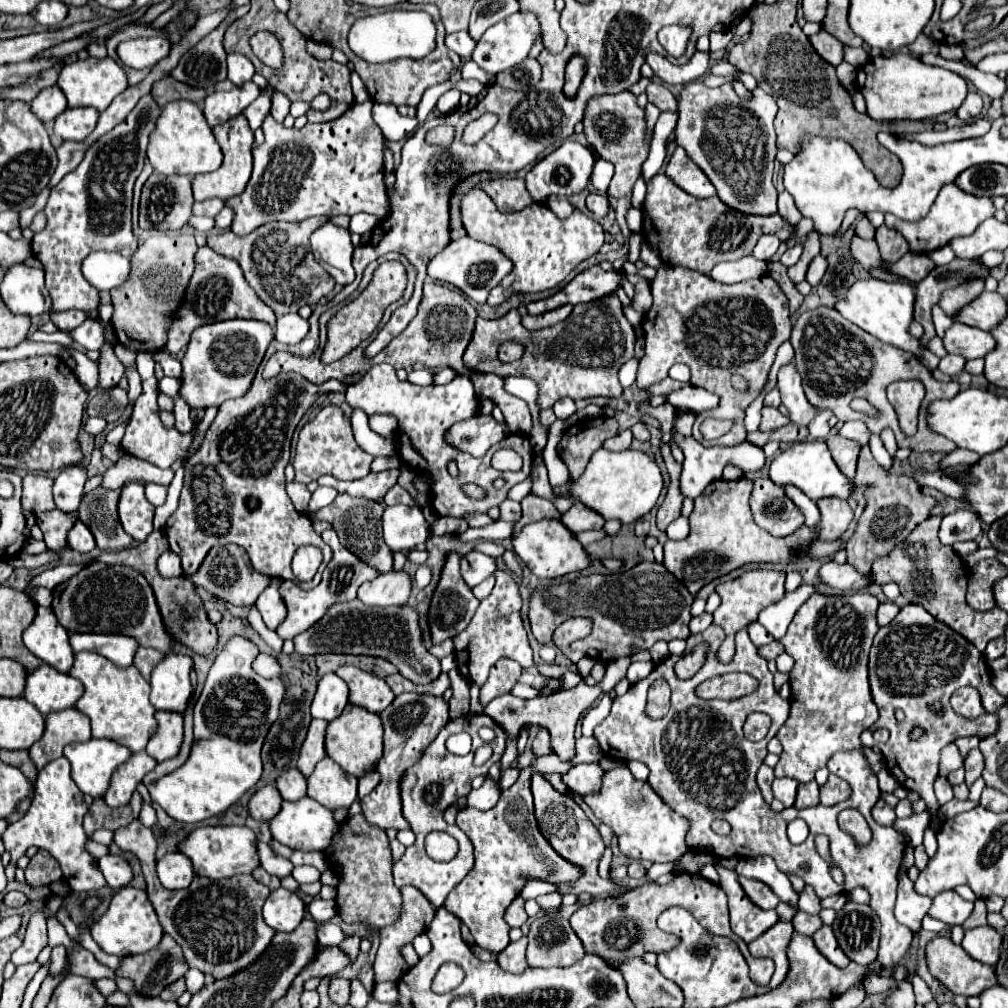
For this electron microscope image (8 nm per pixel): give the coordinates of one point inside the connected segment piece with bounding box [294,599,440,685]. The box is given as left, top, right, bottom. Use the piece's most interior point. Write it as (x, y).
(393, 633)

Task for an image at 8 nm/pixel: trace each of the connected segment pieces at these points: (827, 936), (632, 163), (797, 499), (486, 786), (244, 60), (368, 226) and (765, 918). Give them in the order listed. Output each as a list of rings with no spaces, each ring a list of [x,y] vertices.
[[[826,925],[820,927],[820,929],[812,935],[812,939],[816,941],[818,951],[820,951],[832,965],[844,969],[844,967],[850,963],[848,957],[840,951],[840,947],[838,947],[838,943],[836,943],[836,937],[834,937],[834,933],[832,933],[832,927],[826,927]]]
[[[624,91],[620,95],[602,95],[600,99],[592,99],[584,115],[584,135],[592,145],[594,153],[602,159],[608,159],[616,167],[616,173],[608,187],[608,195],[612,197],[630,195],[640,175],[642,163],[648,157],[648,143],[652,139],[652,137],[646,137],[644,109],[636,105],[636,95],[632,95],[630,91]]]
[[[784,487],[786,489],[786,495],[804,511],[804,517],[806,517],[806,527],[812,529],[812,531],[818,531],[818,523],[820,523],[820,511],[816,507],[814,501],[810,501],[804,493],[800,493],[800,489],[794,489],[794,487]]]
[[[486,777],[486,781],[482,783],[480,789],[470,791],[468,805],[486,811],[486,809],[490,809],[492,805],[498,803],[498,797],[500,797],[500,785],[492,777]]]
[[[230,53],[228,55],[228,79],[234,85],[242,85],[250,81],[254,75],[254,65],[248,61],[248,57],[240,53]]]
[[[358,213],[358,215],[354,215],[354,219],[350,221],[350,233],[362,235],[364,231],[372,231],[376,223],[378,223],[376,217],[372,217],[372,215],[368,215],[368,213]]]
[[[716,859],[714,865],[720,871],[720,887],[728,895],[732,931],[740,939],[744,939],[746,943],[750,943],[750,941],[754,941],[758,935],[762,935],[766,929],[770,929],[778,921],[776,909],[768,909],[766,911],[766,909],[760,909],[758,905],[754,905],[744,895],[744,889],[740,887],[736,873],[732,869],[720,867],[718,859]]]

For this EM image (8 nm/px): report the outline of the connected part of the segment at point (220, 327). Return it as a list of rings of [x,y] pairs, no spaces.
[[[230,319],[196,329],[182,357],[180,397],[192,409],[220,407],[228,399],[238,399],[248,393],[256,369],[274,339],[272,327],[262,321]]]

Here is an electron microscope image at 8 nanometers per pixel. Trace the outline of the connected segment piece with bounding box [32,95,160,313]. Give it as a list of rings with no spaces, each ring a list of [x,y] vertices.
[[[144,95],[120,125],[100,137],[100,141],[86,151],[84,161],[76,171],[68,173],[56,187],[52,187],[44,209],[48,225],[44,231],[36,233],[32,241],[34,257],[44,263],[48,291],[54,299],[52,311],[82,309],[90,313],[98,309],[98,291],[90,283],[78,283],[78,269],[88,253],[102,249],[132,257],[136,251],[130,221],[132,187],[142,171],[148,135],[152,133],[158,115],[160,107],[156,107],[152,95]]]

